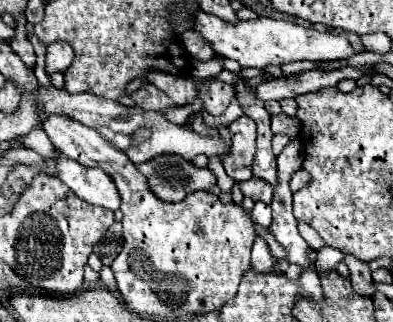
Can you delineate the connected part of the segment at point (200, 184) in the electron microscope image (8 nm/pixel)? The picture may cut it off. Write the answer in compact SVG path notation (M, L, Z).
M158 155L136 169L148 179L152 193L166 203L178 203L188 193L208 191L216 185L216 175L208 167L196 167L180 155Z

